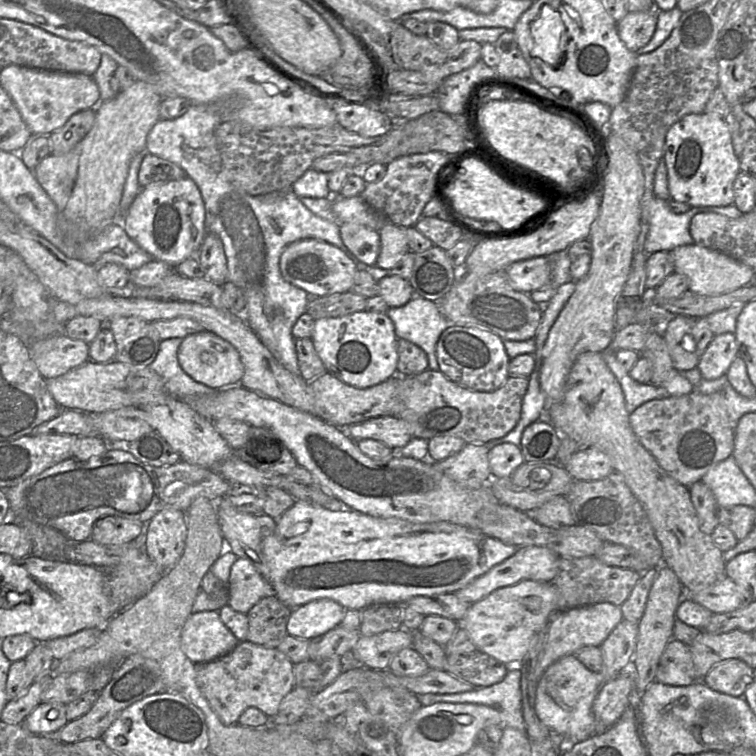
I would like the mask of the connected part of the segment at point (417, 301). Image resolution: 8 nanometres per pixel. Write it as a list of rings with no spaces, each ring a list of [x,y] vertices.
[[[413,297],[403,306],[389,307],[386,313],[394,324],[396,337],[421,347],[428,356],[428,369],[438,371],[437,341],[450,326],[438,304],[422,297]]]

